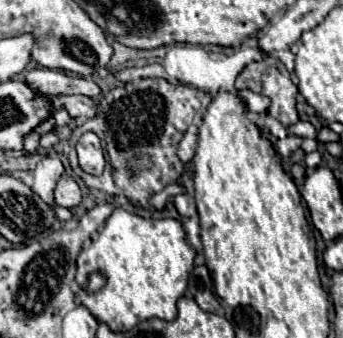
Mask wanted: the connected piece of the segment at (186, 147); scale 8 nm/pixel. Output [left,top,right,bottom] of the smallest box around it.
[177,133,197,163]

